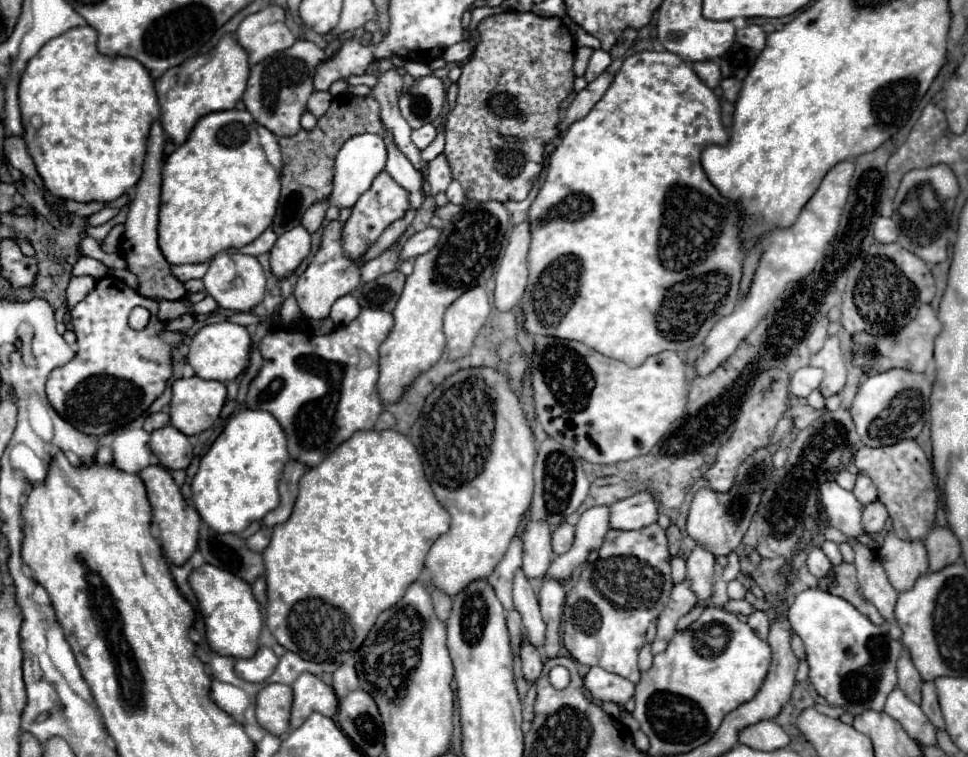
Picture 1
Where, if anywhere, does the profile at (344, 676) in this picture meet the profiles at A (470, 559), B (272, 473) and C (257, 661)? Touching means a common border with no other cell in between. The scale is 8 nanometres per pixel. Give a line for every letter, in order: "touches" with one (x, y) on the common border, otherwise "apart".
A: apart
B: apart
C: apart

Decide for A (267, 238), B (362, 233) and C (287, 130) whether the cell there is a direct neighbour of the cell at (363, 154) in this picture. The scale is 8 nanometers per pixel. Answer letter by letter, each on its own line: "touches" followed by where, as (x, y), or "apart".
A: apart
B: touches (367, 188)
C: apart

